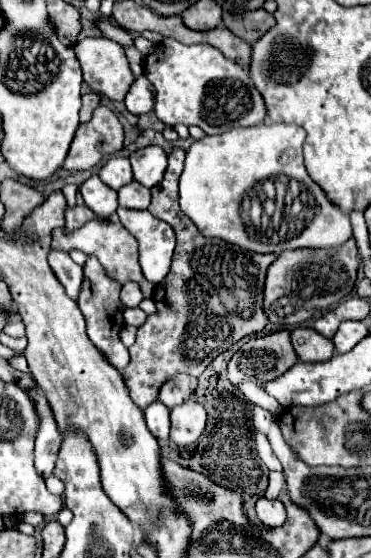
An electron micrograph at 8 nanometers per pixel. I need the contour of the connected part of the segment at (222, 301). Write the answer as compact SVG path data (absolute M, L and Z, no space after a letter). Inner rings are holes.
M173 149L169 155L169 167L167 167L161 183L157 183L151 189L153 199L147 209L153 217L157 217L173 227L173 231L177 235L177 247L175 247L171 271L155 287L155 293L153 293L157 311L153 315L149 315L147 321L137 329L137 339L129 347L131 361L129 361L127 369L123 371L125 383L129 385L131 399L135 401L135 405L139 409L145 409L153 401L157 401L159 389L169 377L173 377L177 373L187 373L187 375L199 377L207 369L207 365L215 357L219 357L223 351L227 351L233 343L237 343L239 339L251 335L251 333L263 331L269 323L269 319L265 317L265 311L263 311L263 291L265 291L267 269L277 259L277 255L273 255L273 253L261 255L261 253L239 249L237 245L225 243L221 239L203 237L199 233L199 229L179 209L179 175L183 171L183 161L185 161L185 149Z

